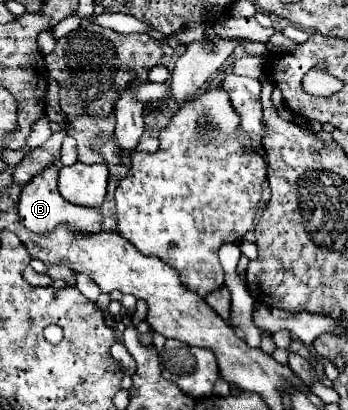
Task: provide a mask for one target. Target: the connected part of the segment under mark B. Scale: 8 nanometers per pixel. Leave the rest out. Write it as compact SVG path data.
M48 166L48 170L44 170L44 174L32 178L32 182L28 182L22 188L22 196L20 196L20 204L18 204L18 216L20 222L32 230L34 234L50 234L54 228L66 224L72 232L76 234L98 234L102 230L102 212L100 208L78 208L70 202L66 202L60 192L58 192L58 166Z

